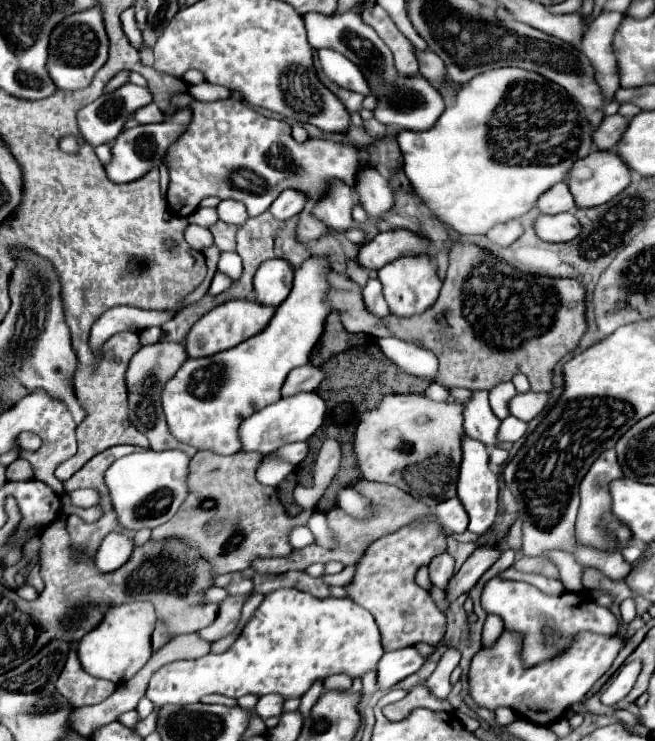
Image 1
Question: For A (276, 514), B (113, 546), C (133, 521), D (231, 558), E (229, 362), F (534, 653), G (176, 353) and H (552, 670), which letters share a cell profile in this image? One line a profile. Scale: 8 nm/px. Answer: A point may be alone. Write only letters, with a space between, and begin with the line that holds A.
A D
B
C
E
F
G
H

